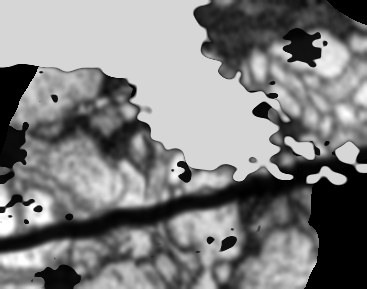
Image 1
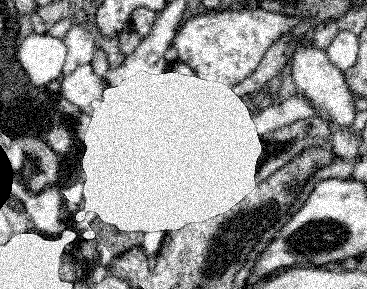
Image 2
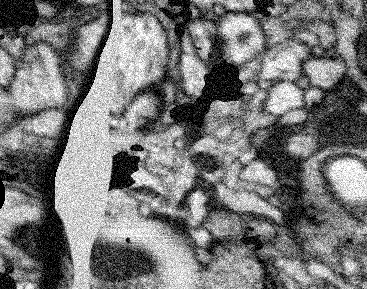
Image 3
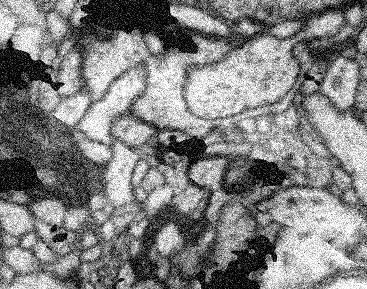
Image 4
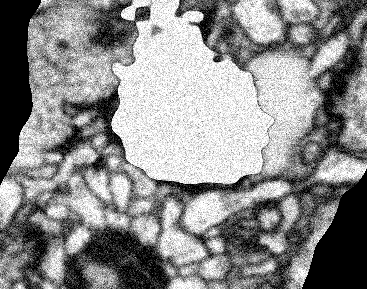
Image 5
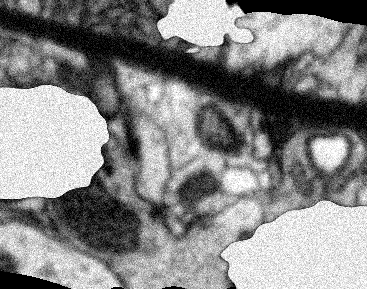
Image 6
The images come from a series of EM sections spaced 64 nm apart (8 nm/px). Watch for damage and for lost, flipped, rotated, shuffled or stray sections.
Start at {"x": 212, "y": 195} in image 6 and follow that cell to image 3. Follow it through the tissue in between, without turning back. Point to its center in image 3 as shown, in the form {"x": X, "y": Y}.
{"x": 225, "y": 224}

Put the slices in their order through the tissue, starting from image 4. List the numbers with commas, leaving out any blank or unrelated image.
4, 1, 5, 2, 3, 6

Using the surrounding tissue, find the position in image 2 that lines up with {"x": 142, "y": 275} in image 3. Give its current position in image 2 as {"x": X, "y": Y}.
{"x": 190, "y": 279}

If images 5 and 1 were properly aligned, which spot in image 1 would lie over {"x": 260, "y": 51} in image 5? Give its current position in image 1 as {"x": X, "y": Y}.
{"x": 163, "y": 231}

